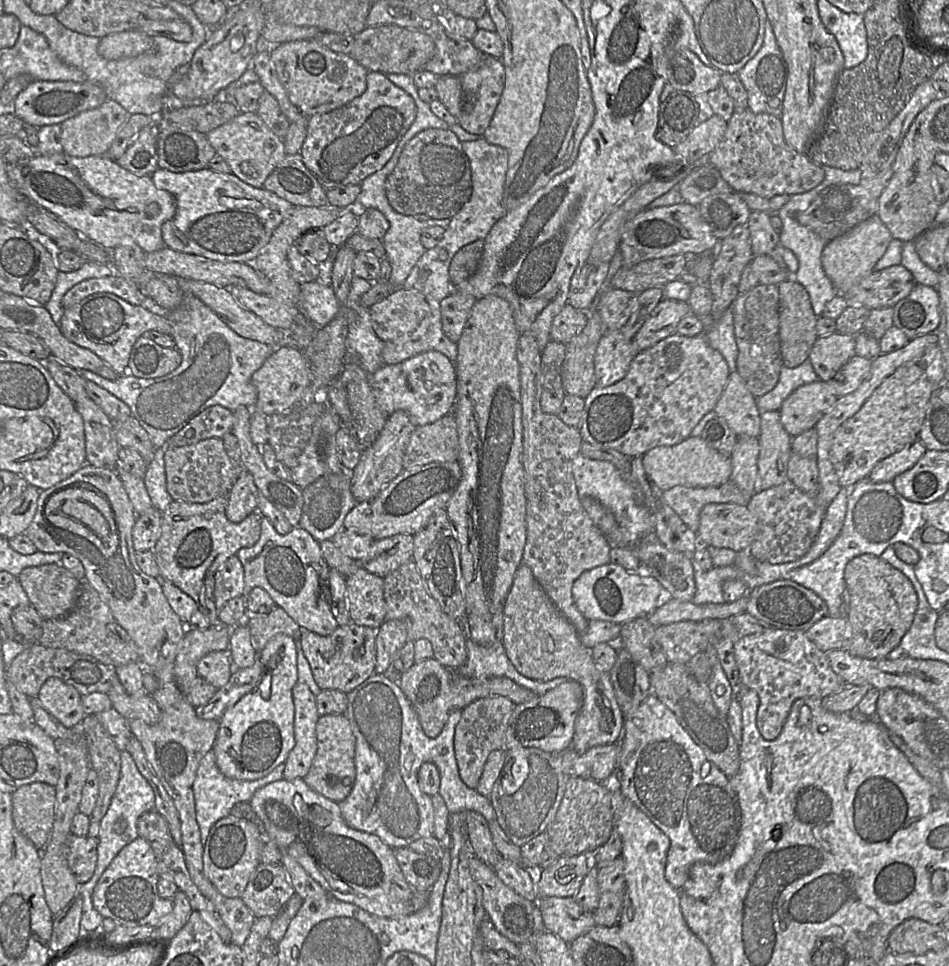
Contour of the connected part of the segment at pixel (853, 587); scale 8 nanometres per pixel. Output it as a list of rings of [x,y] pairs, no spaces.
[[[873,554],[851,559],[844,569],[844,581],[848,591],[846,617],[849,622],[846,650],[866,659],[888,657],[912,624],[918,605],[913,584],[900,570]]]

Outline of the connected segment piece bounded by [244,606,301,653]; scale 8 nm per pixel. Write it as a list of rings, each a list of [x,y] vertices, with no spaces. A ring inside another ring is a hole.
[[[278,606],[267,614],[248,615],[244,623],[249,629],[251,643],[257,653],[275,635],[284,634],[294,639],[295,633],[301,631],[301,627]]]

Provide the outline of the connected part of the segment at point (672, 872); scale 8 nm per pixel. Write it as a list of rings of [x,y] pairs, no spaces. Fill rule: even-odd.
[[[650,694],[632,713],[627,713],[624,716],[623,734],[619,740],[619,744],[620,753],[614,774],[614,777],[618,780],[618,787],[624,797],[645,813],[651,822],[670,839],[670,847],[667,853],[665,866],[665,877],[674,888],[679,890],[685,884],[690,868],[694,864],[716,864],[727,858],[732,853],[742,826],[742,814],[738,796],[730,785],[729,777],[706,757],[704,751],[692,740],[689,734],[680,725],[674,713],[653,694]]]

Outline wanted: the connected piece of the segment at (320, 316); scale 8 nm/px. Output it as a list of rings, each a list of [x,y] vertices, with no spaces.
[[[321,281],[300,285],[300,309],[316,328],[326,326],[343,313],[331,285]]]

